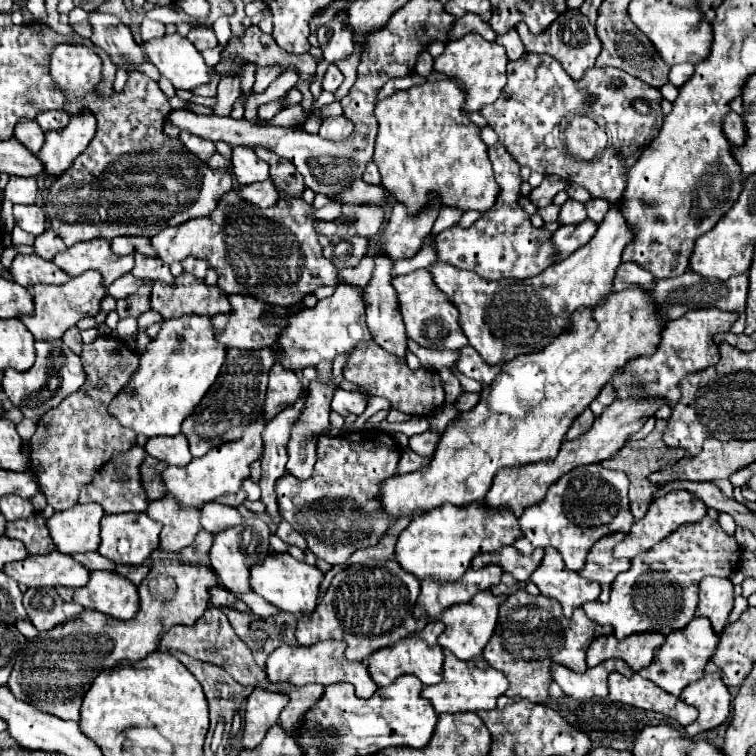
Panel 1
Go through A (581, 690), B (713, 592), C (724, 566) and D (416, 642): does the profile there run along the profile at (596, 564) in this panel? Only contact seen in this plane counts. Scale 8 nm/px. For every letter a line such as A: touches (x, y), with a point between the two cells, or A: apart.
A: apart
B: apart
C: touches (612, 584)
D: apart

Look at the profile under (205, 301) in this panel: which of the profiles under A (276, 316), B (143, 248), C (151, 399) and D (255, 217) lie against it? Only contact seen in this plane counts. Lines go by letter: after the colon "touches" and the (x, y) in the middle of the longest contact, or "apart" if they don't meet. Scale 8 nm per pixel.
A: touches (230, 305)
B: apart
C: touches (187, 314)
D: touches (221, 291)

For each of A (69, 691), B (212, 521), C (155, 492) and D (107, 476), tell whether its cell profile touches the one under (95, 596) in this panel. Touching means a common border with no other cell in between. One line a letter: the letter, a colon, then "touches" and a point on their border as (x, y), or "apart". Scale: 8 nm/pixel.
A: touches (102, 613)
B: apart
C: apart
D: apart

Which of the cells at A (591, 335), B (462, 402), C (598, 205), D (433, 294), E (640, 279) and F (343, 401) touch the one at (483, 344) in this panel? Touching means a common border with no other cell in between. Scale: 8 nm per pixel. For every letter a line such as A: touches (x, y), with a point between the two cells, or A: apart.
A: touches (560, 334)
B: apart
C: touches (605, 215)
D: touches (451, 302)
E: touches (614, 277)
F: apart

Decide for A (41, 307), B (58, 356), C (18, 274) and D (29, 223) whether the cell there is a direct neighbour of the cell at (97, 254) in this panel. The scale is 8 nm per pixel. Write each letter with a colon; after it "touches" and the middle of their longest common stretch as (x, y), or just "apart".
A: touches (96, 271)
B: apart
C: touches (61, 269)
D: apart

